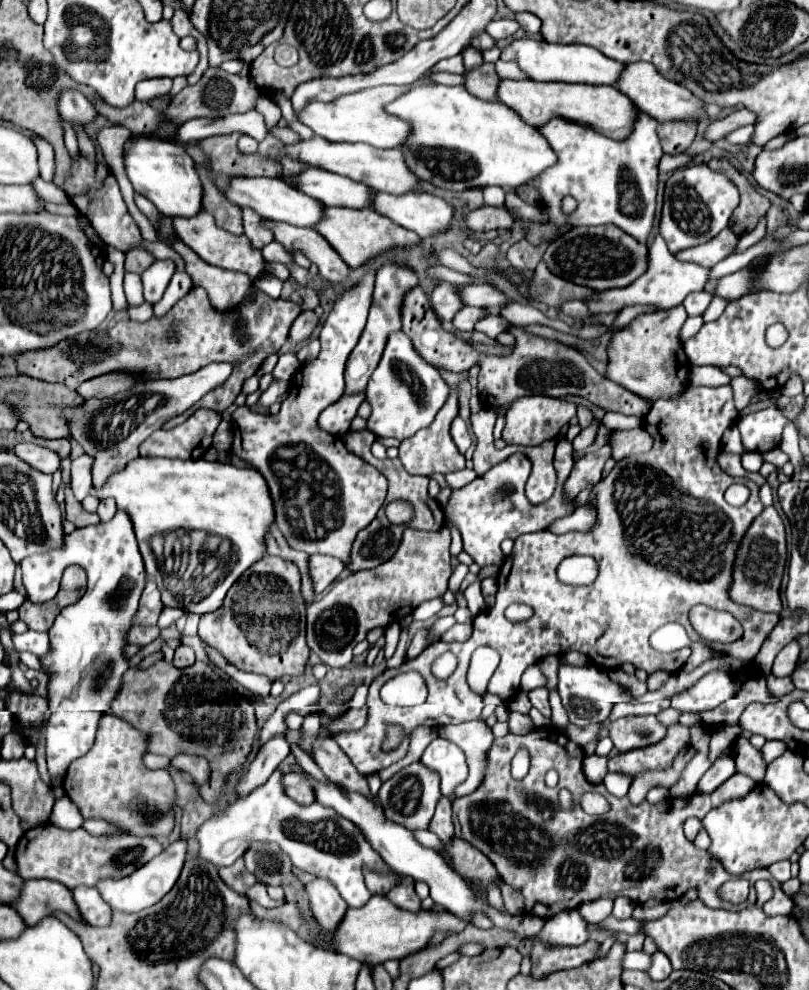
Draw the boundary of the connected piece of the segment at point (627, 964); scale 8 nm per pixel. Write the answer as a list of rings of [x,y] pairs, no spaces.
[[[643,950],[639,952],[627,952],[627,956],[623,958],[623,968],[633,968],[633,970],[645,970],[651,964],[651,956]]]

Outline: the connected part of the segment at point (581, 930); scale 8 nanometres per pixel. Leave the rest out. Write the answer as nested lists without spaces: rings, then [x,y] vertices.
[[[565,910],[549,918],[537,938],[551,946],[579,946],[589,940],[589,924],[577,910]]]

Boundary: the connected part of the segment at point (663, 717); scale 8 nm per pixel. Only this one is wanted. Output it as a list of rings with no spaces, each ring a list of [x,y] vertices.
[[[667,708],[657,714],[659,722],[663,723],[664,726],[669,727],[672,723],[677,723],[681,713],[673,708]]]

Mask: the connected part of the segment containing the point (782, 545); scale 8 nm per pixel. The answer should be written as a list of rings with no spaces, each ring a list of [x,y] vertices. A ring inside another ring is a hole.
[[[769,506],[761,516],[755,518],[751,528],[747,530],[739,554],[735,560],[735,576],[731,586],[731,598],[739,604],[763,610],[763,612],[781,612],[781,578],[787,564],[787,542],[785,542],[785,526],[779,512]]]

